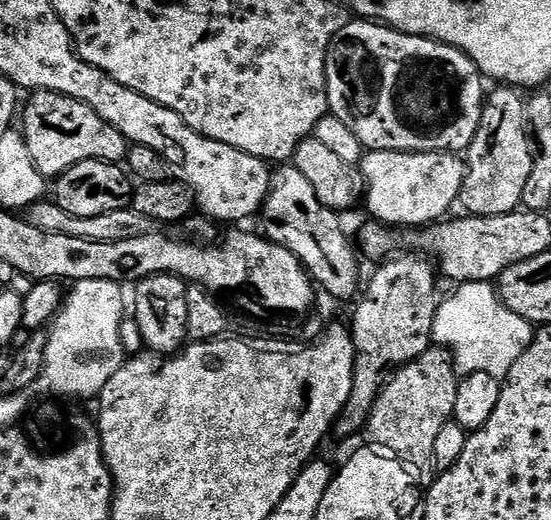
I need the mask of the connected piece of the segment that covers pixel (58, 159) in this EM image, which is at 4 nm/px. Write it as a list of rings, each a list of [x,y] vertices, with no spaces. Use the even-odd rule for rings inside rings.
[[[39,90],[29,95],[20,114],[20,131],[26,138],[32,163],[46,180],[57,179],[77,162],[100,160],[101,162],[121,163],[126,157],[126,138],[112,128],[88,104],[51,90]],[[26,110],[26,111],[25,111]],[[22,122],[22,124],[21,124]]]

